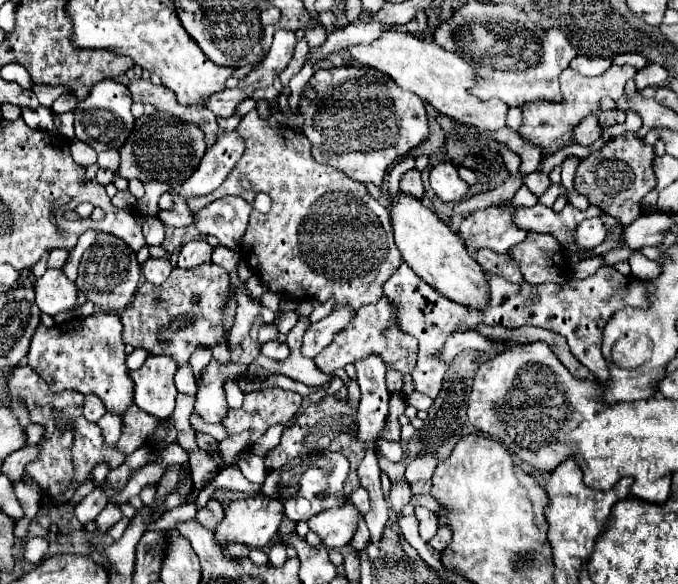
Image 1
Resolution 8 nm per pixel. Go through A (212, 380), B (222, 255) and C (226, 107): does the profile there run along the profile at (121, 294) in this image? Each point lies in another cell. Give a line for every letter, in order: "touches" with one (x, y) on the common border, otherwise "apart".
A: apart
B: apart
C: apart

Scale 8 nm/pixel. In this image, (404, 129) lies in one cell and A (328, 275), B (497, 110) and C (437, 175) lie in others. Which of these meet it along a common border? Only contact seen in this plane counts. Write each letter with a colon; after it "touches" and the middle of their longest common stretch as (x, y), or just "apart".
A: touches (329, 165)
B: touches (391, 80)
C: apart

